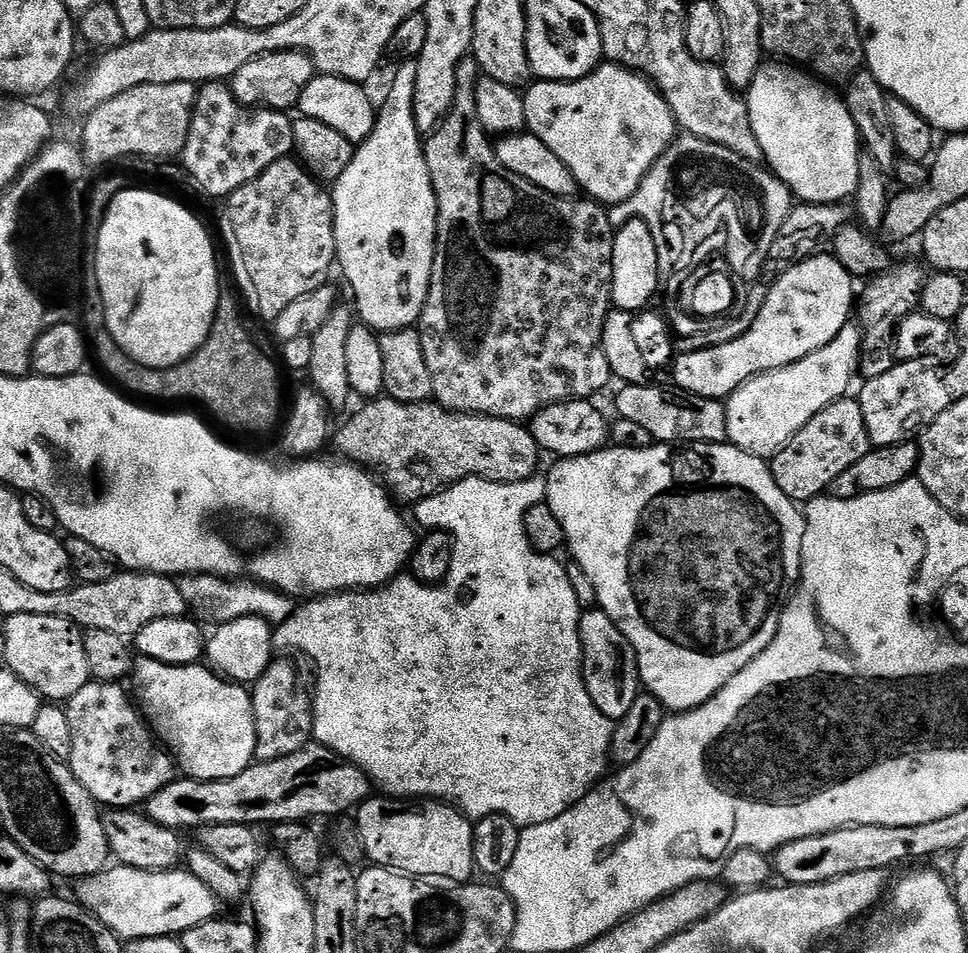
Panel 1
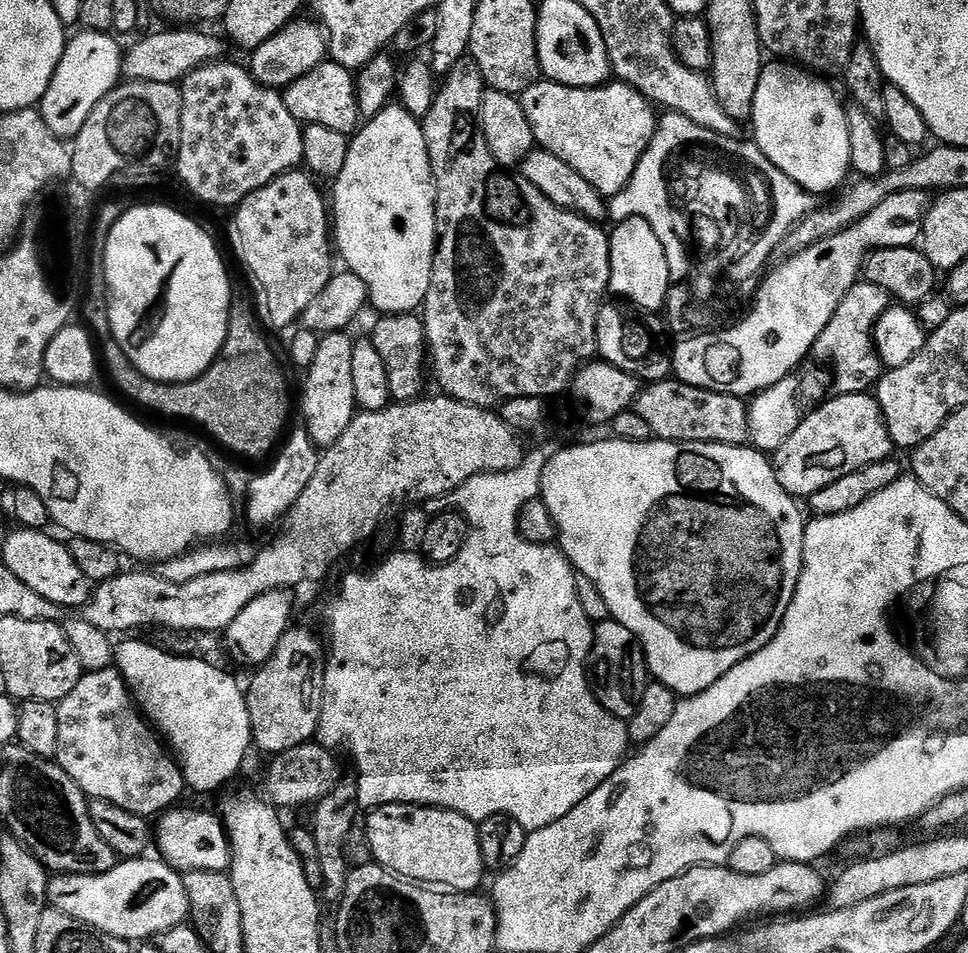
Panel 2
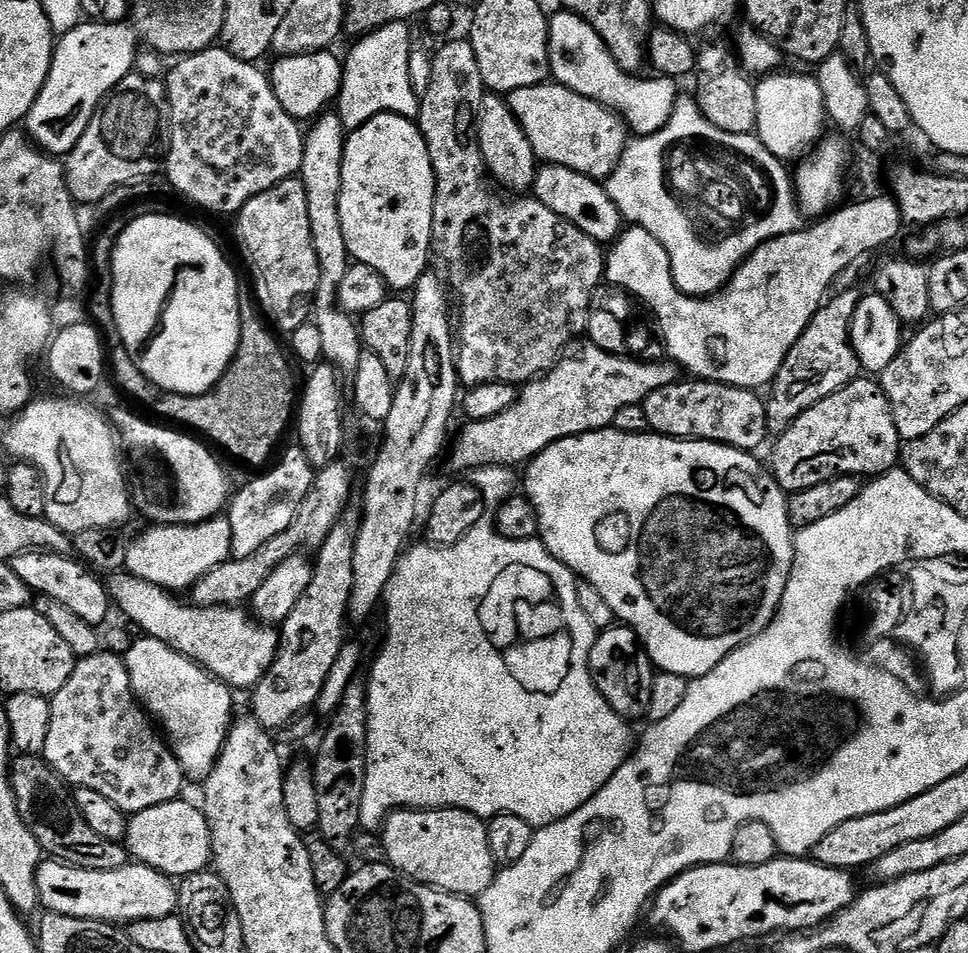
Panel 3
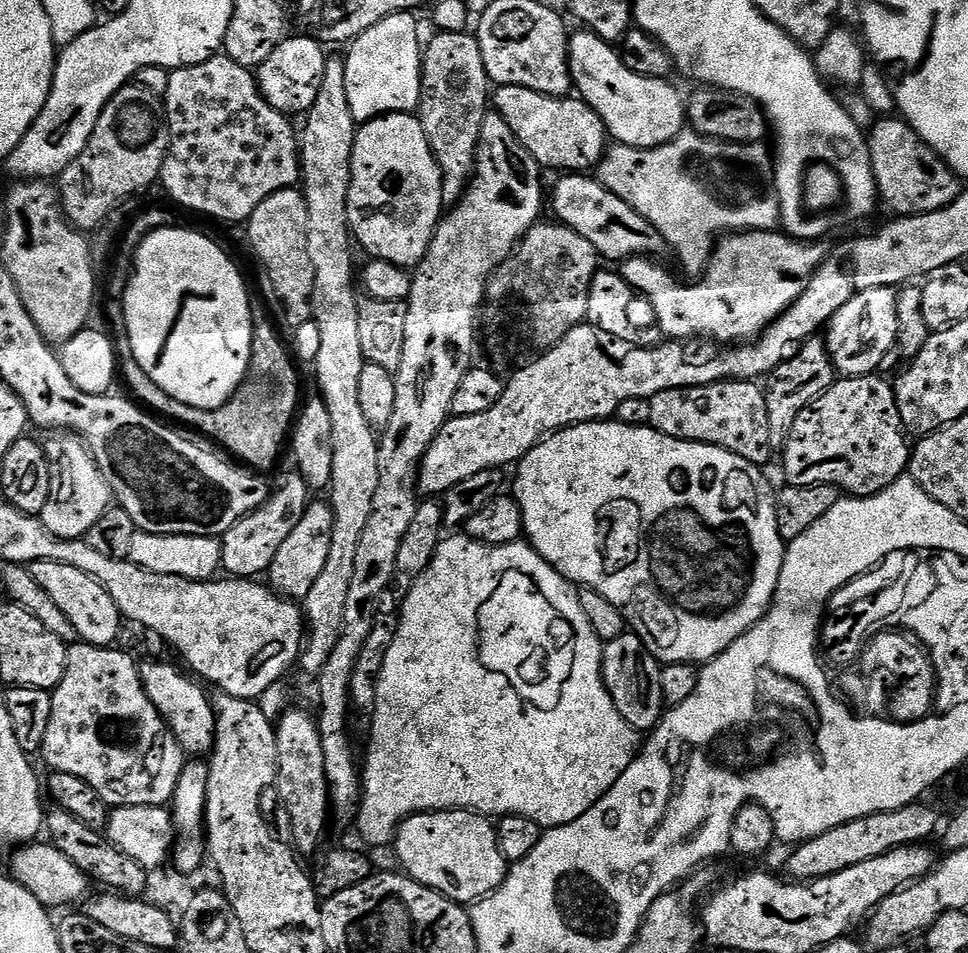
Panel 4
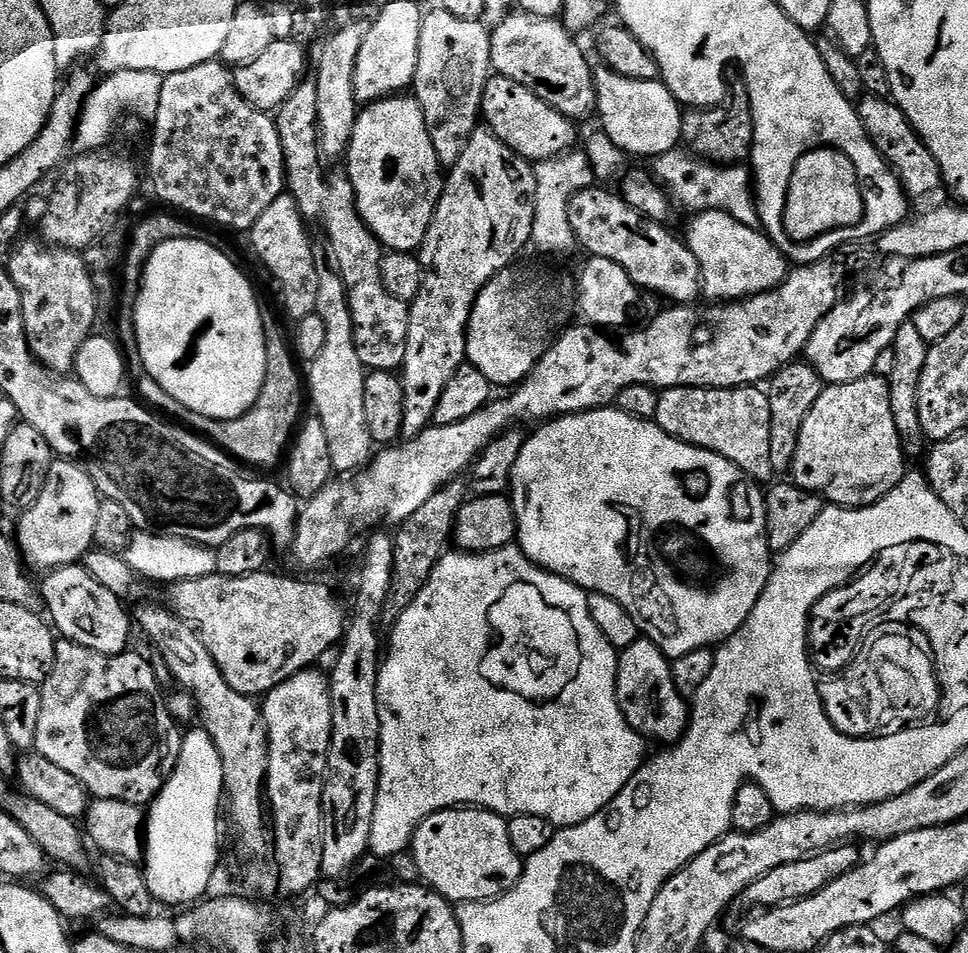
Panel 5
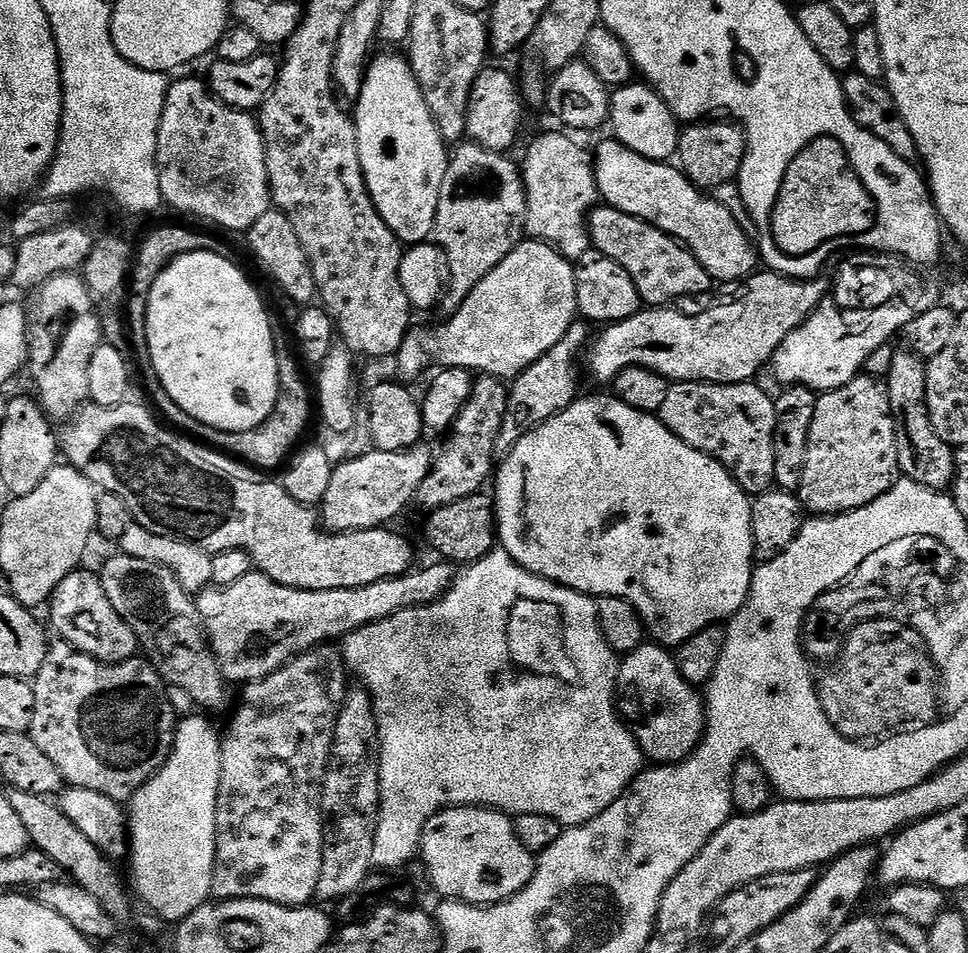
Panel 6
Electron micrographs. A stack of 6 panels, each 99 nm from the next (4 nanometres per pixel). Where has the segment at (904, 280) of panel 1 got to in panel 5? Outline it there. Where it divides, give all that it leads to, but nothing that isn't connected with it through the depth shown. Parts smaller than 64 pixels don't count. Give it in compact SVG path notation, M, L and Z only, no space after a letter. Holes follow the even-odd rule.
M807 362L787 364L785 368L779 368L771 380L767 381L766 391L770 402L770 466L773 473L791 473L802 422L806 414L810 414L814 402L818 402L825 387L824 379L818 374L818 370L814 370L814 366Z

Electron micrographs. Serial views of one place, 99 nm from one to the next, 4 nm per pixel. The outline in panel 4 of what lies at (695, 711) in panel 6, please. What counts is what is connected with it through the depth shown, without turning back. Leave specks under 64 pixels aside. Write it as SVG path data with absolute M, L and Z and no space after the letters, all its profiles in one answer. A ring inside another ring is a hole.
M631 630L604 644L604 685L610 698L614 698L614 706L618 706L618 714L626 718L631 728L651 730L660 723L660 717L666 711L661 667L660 661L652 655L642 638Z

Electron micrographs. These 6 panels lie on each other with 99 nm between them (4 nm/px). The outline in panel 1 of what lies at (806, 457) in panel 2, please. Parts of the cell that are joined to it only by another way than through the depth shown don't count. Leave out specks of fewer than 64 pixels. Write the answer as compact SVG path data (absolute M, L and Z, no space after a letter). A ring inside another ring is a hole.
M859 399L836 400L830 406L826 406L826 410L814 414L814 418L810 418L810 422L806 422L806 426L802 426L802 430L798 430L798 434L794 434L794 438L790 438L790 442L786 442L783 448L771 457L772 477L774 482L778 482L782 494L789 496L793 502L807 502L827 493L831 489L834 478L838 478L842 470L850 470L850 466L854 466L854 462L858 462L858 458L862 458L869 451L868 431Z

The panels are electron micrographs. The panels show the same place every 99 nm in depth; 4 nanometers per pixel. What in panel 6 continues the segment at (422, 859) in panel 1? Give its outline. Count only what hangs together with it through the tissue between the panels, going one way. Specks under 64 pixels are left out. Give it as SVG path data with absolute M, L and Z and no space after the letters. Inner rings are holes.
M461 806L437 812L426 822L418 852L430 870L433 889L440 891L441 897L477 906L510 899L536 872L537 857L518 842L513 817L494 808Z

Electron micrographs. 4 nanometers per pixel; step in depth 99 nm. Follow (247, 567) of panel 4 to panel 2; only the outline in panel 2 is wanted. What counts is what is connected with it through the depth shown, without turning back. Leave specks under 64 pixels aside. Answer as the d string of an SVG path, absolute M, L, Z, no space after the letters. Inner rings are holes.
M299 431L283 441L282 447L275 453L277 456L272 469L262 473L261 476L254 477L248 484L248 520L260 528L266 527L267 524L278 523L283 516L285 519L298 502L302 490L310 486L310 478L314 478L314 470L318 470L320 452L307 431Z

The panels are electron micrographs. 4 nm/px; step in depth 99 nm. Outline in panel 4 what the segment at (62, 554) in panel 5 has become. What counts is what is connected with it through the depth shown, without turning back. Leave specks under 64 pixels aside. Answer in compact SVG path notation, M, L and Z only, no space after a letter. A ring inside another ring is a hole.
M56 434L52 441L47 441L48 465L50 466L50 498L46 506L41 510L39 518L58 538L67 540L79 540L84 538L87 532L98 521L104 511L110 505L110 493L108 483L103 474L98 470L94 458L88 453L88 446L83 439L76 434Z

